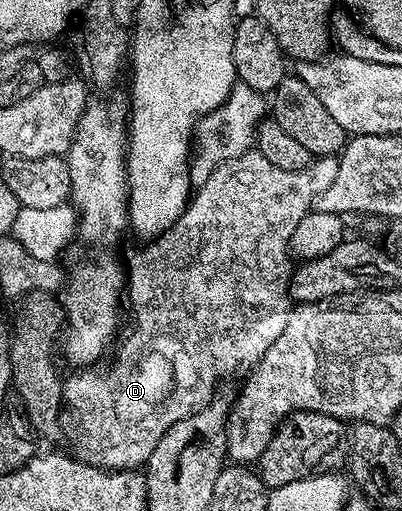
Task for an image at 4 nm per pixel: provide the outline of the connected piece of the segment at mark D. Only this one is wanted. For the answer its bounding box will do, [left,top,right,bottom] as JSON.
[62,152,340,470]

